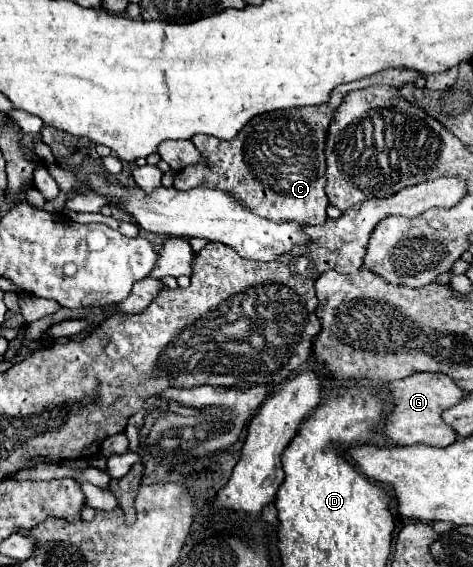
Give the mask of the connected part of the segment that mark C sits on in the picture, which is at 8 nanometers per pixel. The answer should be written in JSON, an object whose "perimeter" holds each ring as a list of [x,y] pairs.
{"perimeter":[[[383,70],[381,74],[357,80],[351,84],[337,86],[329,102],[319,106],[275,110],[251,118],[233,140],[217,140],[213,136],[197,134],[193,144],[207,158],[207,164],[197,164],[181,170],[175,176],[177,190],[191,188],[215,188],[231,194],[239,204],[247,206],[253,214],[273,222],[301,222],[301,224],[323,224],[327,220],[325,208],[329,206],[325,194],[325,136],[335,108],[341,104],[347,92],[369,88],[377,84],[389,84],[401,88],[403,84],[415,82],[417,72],[411,70]]]}

